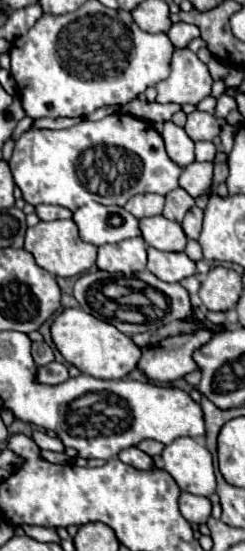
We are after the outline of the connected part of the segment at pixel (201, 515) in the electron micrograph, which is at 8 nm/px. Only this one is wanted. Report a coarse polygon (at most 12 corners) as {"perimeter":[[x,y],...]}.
{"perimeter":[[182,492],[182,516],[206,524],[212,504],[206,496]]}

